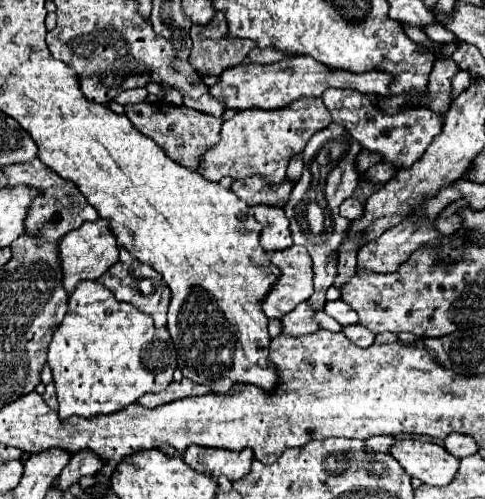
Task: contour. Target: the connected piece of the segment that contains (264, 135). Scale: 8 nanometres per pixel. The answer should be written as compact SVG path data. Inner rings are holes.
M299 98L291 102L291 106L283 106L279 110L239 110L231 120L223 122L221 140L215 146L207 148L197 172L211 182L219 182L225 176L239 180L257 174L269 184L281 184L285 180L285 168L289 158L301 154L311 134L329 124L331 114L323 106L321 98Z

